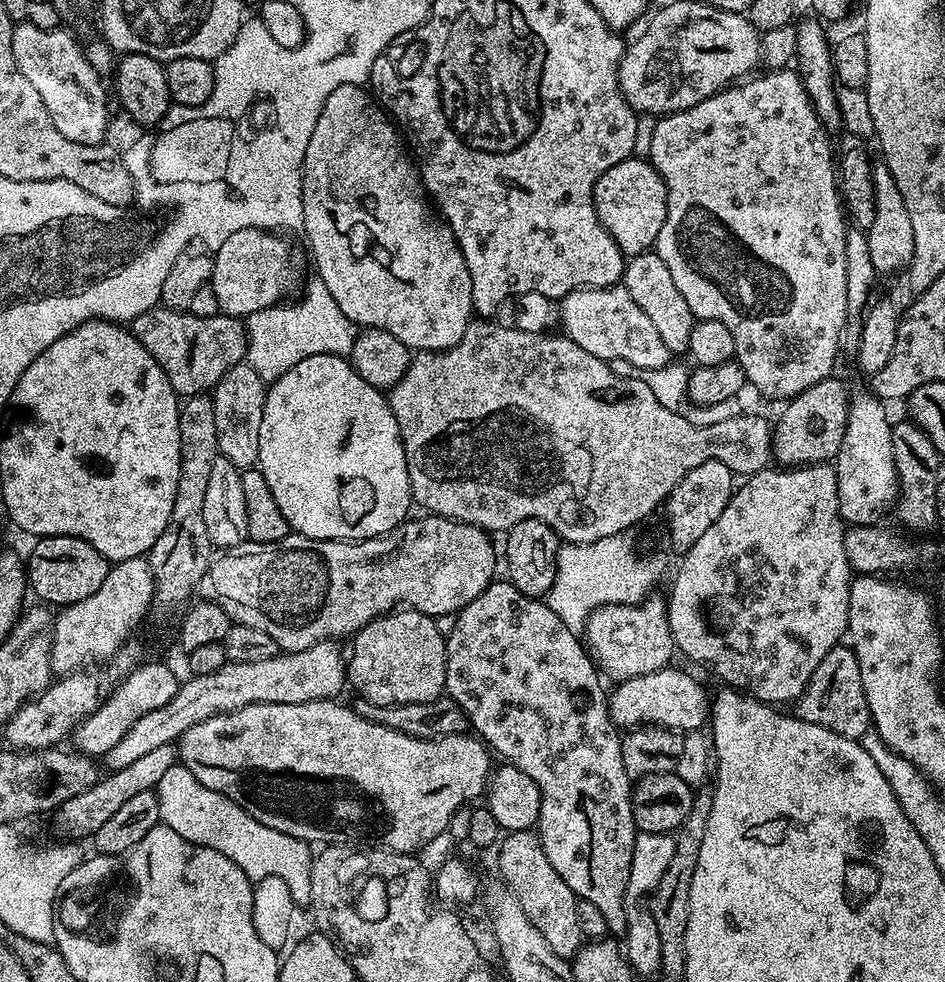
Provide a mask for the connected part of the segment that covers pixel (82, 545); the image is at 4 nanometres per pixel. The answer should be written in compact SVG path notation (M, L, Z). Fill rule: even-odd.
M46 536L35 541L36 549L28 560L29 581L34 592L41 596L48 606L67 606L90 598L106 582L109 561L105 560L94 546L77 536Z

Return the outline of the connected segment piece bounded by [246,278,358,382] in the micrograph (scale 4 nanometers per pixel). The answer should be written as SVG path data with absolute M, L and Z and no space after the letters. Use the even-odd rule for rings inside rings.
M318 278L308 286L304 300L297 302L293 308L273 306L261 308L259 312L247 317L248 355L247 363L255 372L259 372L266 382L277 380L290 366L298 366L302 358L314 358L314 354L334 354L347 357L354 346L358 333L357 325L352 323L342 310L338 310L338 302L330 298L330 290Z

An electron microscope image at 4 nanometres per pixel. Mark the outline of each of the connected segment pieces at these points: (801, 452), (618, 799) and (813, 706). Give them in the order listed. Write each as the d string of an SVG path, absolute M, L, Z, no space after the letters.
M829 378L791 397L772 428L772 457L780 466L803 466L835 461L842 446L850 392L837 378Z
M500 579L488 584L486 590L482 590L482 594L478 594L478 598L474 598L474 602L470 602L462 611L455 613L454 619L451 621L451 623L453 622L452 633L449 631L446 636L448 661L446 662L444 692L452 699L451 703L463 712L471 731L495 755L497 752L498 755L504 756L500 758L514 765L518 770L522 770L522 774L534 778L540 791L538 835L540 845L544 847L546 858L550 858L550 866L554 866L554 870L558 870L562 882L566 882L566 886L570 886L570 890L576 897L586 902L594 902L594 906L598 906L598 910L602 910L602 918L606 918L606 926L613 937L623 937L628 930L628 919L624 909L626 882L630 882L630 862L634 854L634 842L638 829L632 817L632 789L623 760L622 736L612 722L611 712L608 711L606 688L604 692L603 686L600 685L601 673L592 663L592 658L588 655L588 649L582 643L581 637L572 632L570 626L566 626L566 622L562 622L562 618L558 614L554 614L554 610L550 610L548 603L535 596L522 594L522 590L518 590L507 579Z
M837 646L831 648L822 658L822 662L809 678L804 692L794 704L800 719L814 726L826 726L838 734L851 740L860 740L869 735L872 715L866 702L866 694L862 690L862 674L858 666L858 658L851 647Z

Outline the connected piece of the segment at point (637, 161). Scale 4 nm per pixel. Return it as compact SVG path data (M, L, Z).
M629 158L610 166L610 170L600 175L594 186L594 202L601 226L625 257L631 258L655 245L662 222L666 222L668 188L651 162L644 158Z

